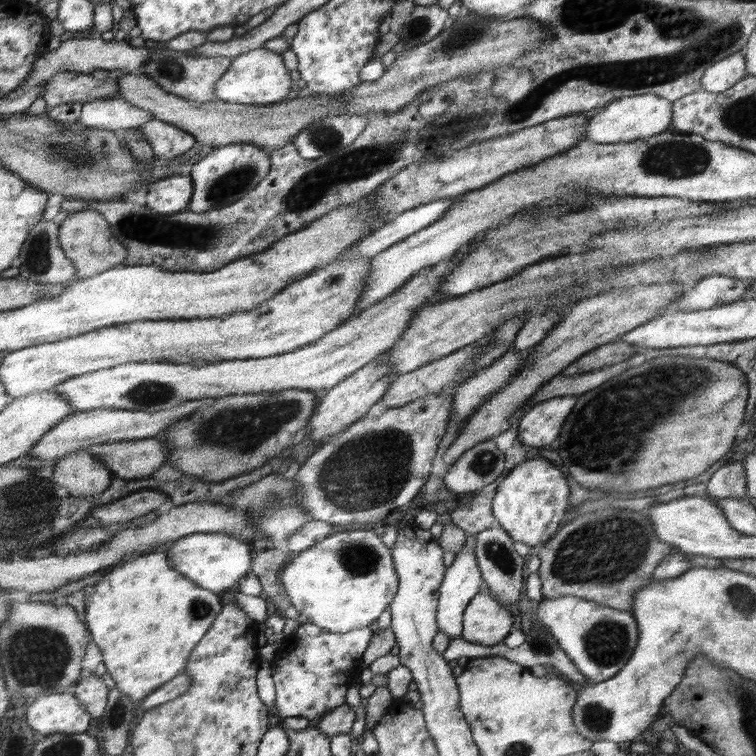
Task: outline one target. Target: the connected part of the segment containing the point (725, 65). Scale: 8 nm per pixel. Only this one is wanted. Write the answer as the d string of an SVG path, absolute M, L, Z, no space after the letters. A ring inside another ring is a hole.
M741 51L716 62L705 72L700 85L708 92L724 92L744 79L745 75L745 56Z

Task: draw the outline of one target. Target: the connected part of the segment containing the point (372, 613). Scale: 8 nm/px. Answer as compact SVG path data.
M376 528L372 530L350 530L350 532L335 532L322 543L298 552L298 556L286 564L286 572L281 572L281 581L293 607L307 616L308 622L326 628L330 632L340 634L355 628L370 627L384 610L391 606L400 587L400 578L394 572L393 556L390 550L378 538Z

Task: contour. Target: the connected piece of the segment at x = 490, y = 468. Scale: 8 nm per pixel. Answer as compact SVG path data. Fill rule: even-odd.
M494 438L475 444L446 472L443 482L447 488L462 494L481 490L493 483L504 468L504 454L496 448Z

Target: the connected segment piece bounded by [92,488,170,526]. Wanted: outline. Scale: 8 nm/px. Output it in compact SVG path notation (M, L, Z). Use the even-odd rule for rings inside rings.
M154 489L139 490L129 494L122 500L112 504L102 505L93 510L93 517L103 526L111 526L116 523L128 523L151 512L163 510L170 506L166 494Z

